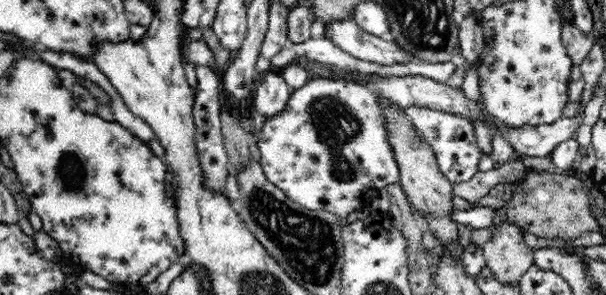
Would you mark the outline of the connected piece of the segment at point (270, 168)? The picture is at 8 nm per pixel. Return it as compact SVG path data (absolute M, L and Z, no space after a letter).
M315 78L314 80L309 80L304 87L293 90L293 93L289 95L286 106L281 111L272 115L272 118L265 120L263 127L259 130L258 136L256 137L256 145L259 147L260 154L262 155L260 164L267 179L280 188L280 190L283 190L288 195L288 198L291 198L294 202L297 202L300 206L308 210L325 210L335 214L341 219L346 219L346 216L352 214L354 210L365 207L368 208L372 200L380 194L382 189L385 189L388 184L396 184L400 180L396 161L393 160L393 151L390 150L387 136L385 136L381 106L377 98L378 95L373 89L362 84L345 81L344 79L332 80L328 78Z

